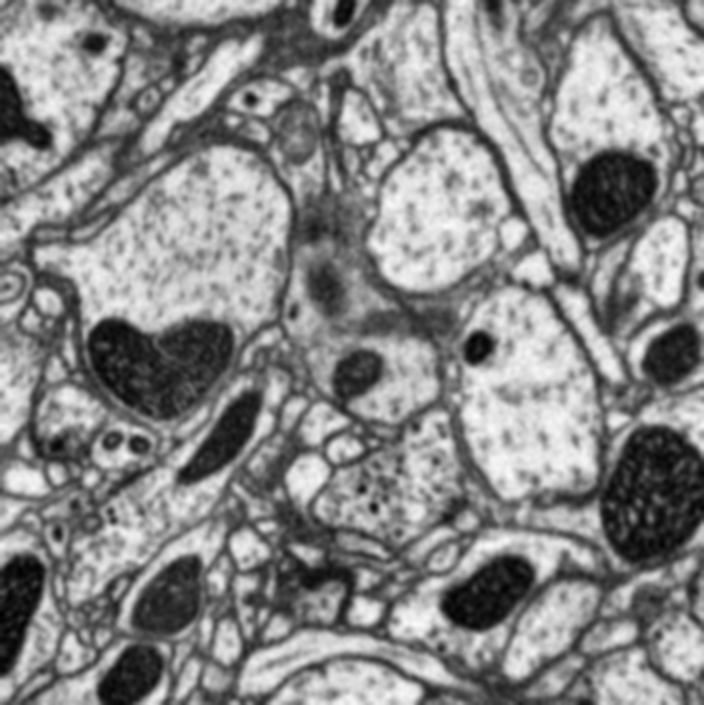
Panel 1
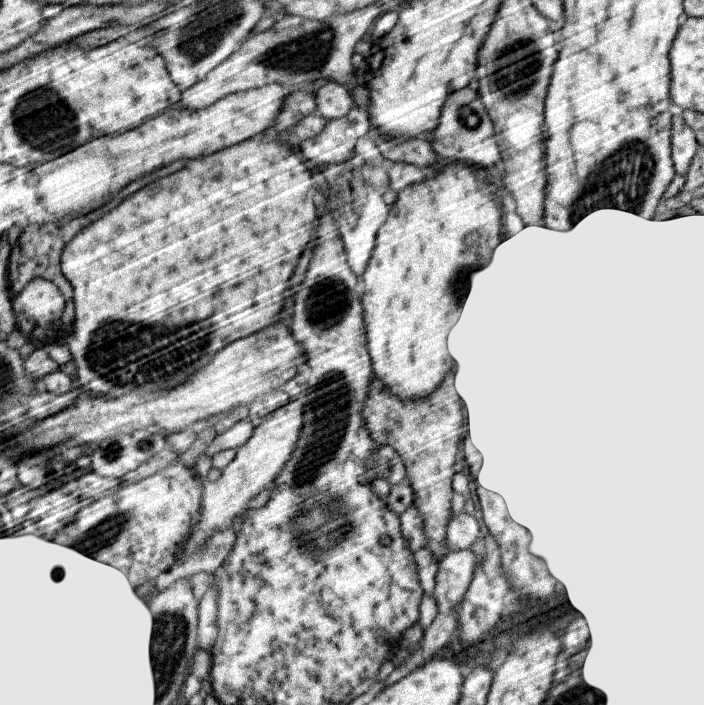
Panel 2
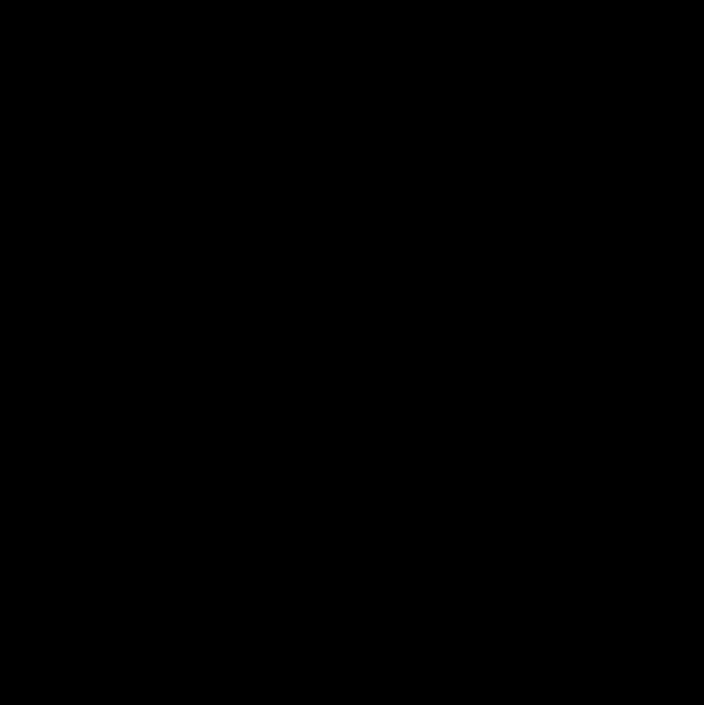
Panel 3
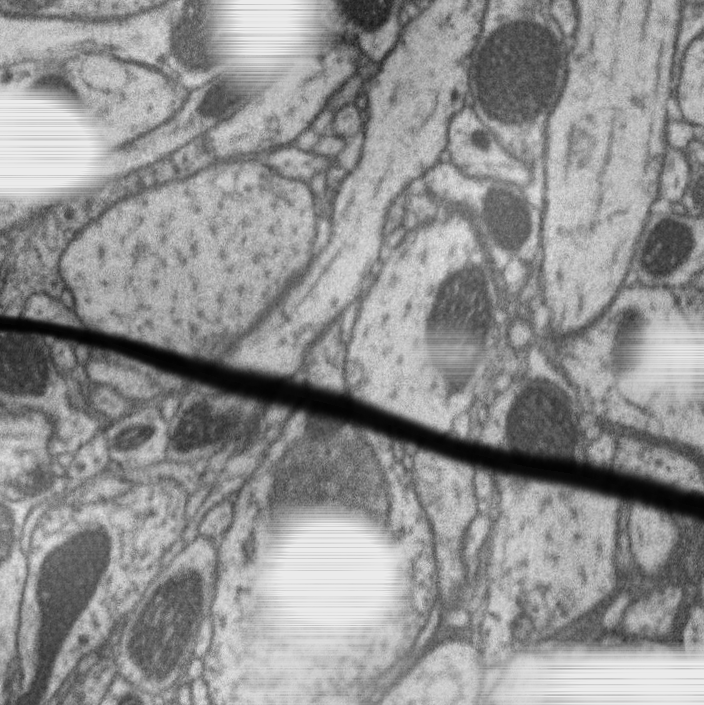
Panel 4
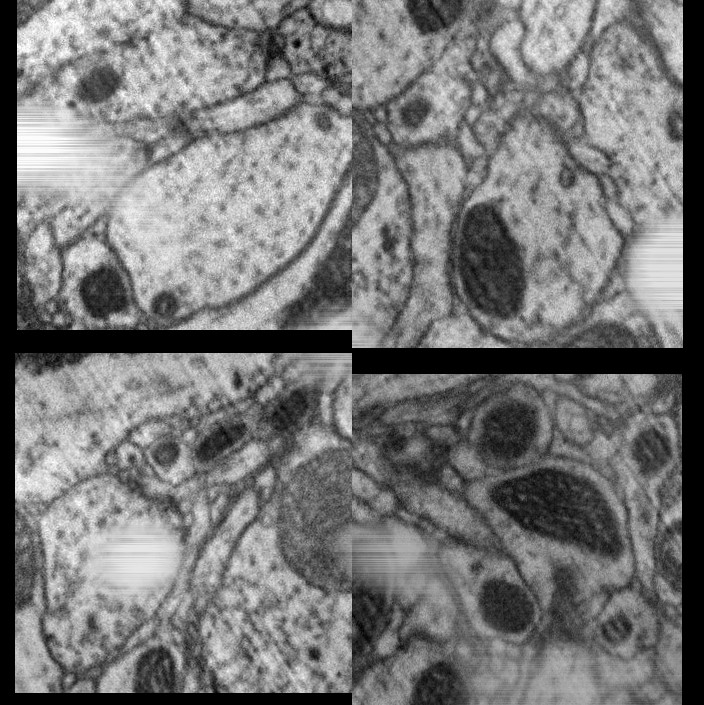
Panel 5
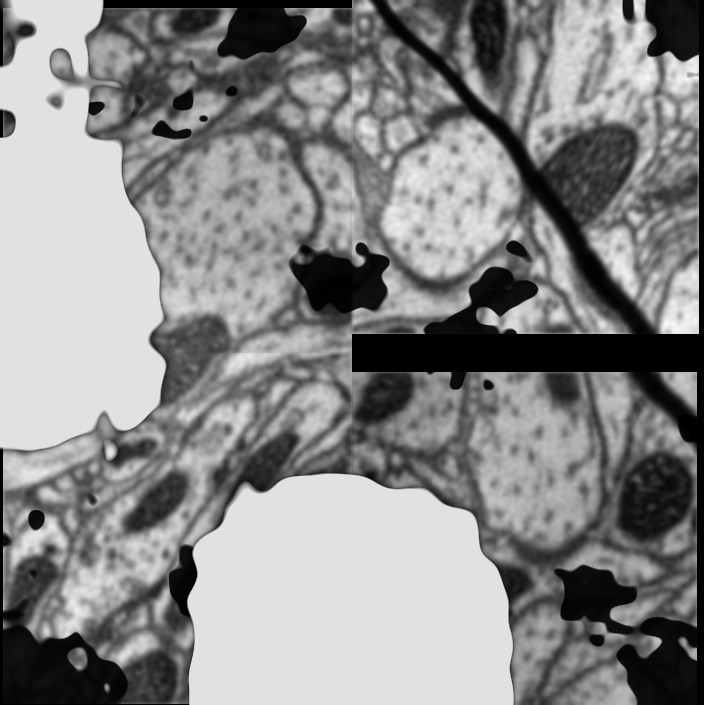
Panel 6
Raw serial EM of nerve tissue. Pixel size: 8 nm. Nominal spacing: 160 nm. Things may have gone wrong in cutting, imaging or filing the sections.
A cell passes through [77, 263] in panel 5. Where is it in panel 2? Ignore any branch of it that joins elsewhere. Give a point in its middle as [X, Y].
[37, 311]

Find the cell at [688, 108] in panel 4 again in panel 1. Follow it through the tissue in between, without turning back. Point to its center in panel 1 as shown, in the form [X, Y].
[683, 66]

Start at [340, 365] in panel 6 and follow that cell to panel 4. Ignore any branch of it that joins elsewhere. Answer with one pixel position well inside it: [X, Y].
[441, 469]

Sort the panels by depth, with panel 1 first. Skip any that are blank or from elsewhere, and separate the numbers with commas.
1, 6, 2, 4, 5

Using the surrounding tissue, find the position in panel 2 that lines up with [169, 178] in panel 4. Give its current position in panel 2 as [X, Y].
[174, 159]

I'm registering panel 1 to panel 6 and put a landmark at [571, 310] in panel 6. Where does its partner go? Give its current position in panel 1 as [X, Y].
[579, 349]

